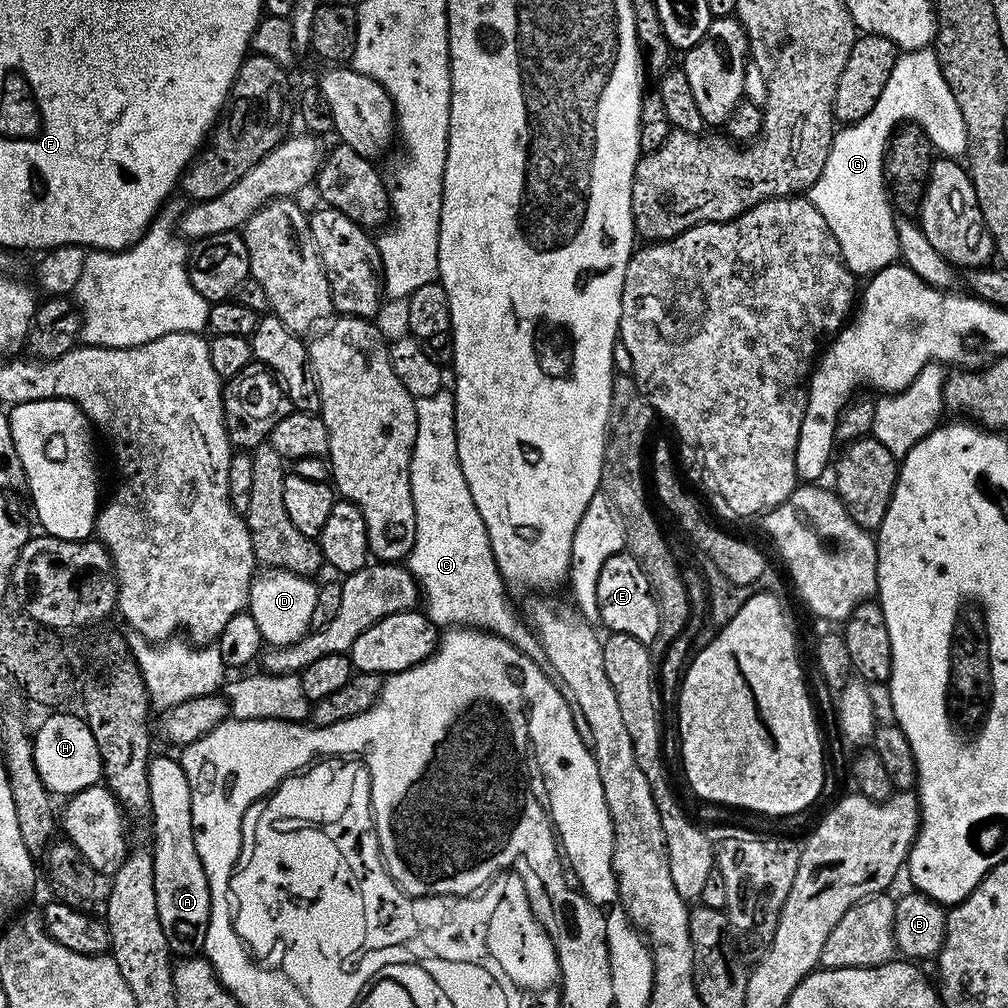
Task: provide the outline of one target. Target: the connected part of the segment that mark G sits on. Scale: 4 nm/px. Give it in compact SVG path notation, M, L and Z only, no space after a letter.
M876 104L866 114L857 122L847 123L842 127L839 127L832 135L830 152L826 156L826 163L822 168L822 173L818 176L817 182L809 188L808 199L811 201L812 205L822 214L822 218L826 219L826 224L830 228L831 233L834 234L835 240L838 242L840 254L844 260L844 264L847 266L853 275L860 276L860 274L865 274L865 276L870 276L874 272L878 272L881 269L885 268L886 265L893 264L897 261L900 253L900 244L897 241L897 228L896 228L896 212L889 197L889 191L884 179L884 162L885 155L888 150L889 141L894 132L896 124L893 124L892 121L887 120L886 117L882 116L884 114L884 108Z

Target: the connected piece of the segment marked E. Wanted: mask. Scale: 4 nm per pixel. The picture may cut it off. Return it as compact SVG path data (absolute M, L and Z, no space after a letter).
M627 550L615 552L602 562L602 570L598 574L598 614L599 623L605 624L608 632L630 634L630 638L638 638L638 642L649 646L658 640L658 602L646 574L642 574L642 566L638 566L638 558L631 556Z

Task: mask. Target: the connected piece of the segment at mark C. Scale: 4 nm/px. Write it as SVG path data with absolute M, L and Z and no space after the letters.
M442 390L438 394L430 394L430 398L416 400L416 437L408 469L410 490L414 498L414 546L406 557L406 567L422 589L424 615L444 630L478 628L481 632L494 632L503 640L510 641L522 654L539 657L540 639L522 620L520 625L520 620L504 593L506 585L494 562L494 550L490 546L482 514L478 514L478 506L474 506L474 498L470 498L470 486L466 486L466 478L458 462L456 398L451 391Z

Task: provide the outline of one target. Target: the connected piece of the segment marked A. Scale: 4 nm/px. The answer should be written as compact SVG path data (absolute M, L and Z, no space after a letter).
M153 755L148 761L148 781L148 811L152 820L150 851L154 862L154 898L158 902L158 918L173 953L180 958L191 958L204 950L206 926L210 922L210 886L206 882L206 870L202 870L202 858L198 858L198 850L194 846L190 782L175 755Z

